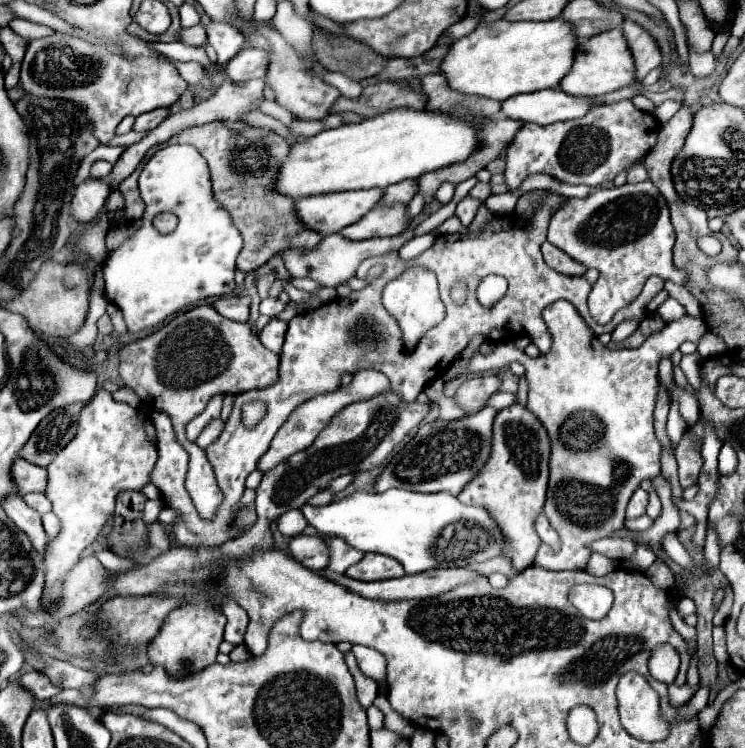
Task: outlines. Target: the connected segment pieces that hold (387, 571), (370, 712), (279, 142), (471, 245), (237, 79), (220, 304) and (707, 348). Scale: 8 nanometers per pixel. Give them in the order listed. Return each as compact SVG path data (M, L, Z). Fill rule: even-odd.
M366 553L366 557L360 563L348 567L346 575L352 579L360 579L360 581L380 581L380 579L402 577L404 567L392 557Z
M375 705L367 709L367 718L370 728L381 729L384 726L384 715Z
M222 121L198 125L186 129L184 133L170 137L166 145L188 143L196 147L202 157L208 161L212 175L212 189L216 201L220 201L232 215L234 225L238 227L244 239L244 247L236 259L236 267L244 273L262 267L270 257L282 253L286 247L298 249L314 249L322 235L304 227L296 217L294 203L296 199L282 197L280 193L272 193L272 185L276 183L276 173L280 173L280 161L288 155L290 143L276 135L270 129L262 127L246 127L242 131L228 131Z
M546 191L544 199L538 203L536 211L530 215L520 215L520 217L518 215L506 215L506 217L500 215L500 217L492 217L490 223L480 231L468 229L466 233L440 235L440 237L436 237L436 241L430 249L426 249L416 259L412 259L412 261L420 261L420 263L410 263L410 261L404 263L398 257L398 253L386 253L386 257L370 257L358 267L360 277L364 279L372 265L382 263L382 265L386 265L386 271L378 281L366 285L360 291L352 291L346 299L338 297L338 301L330 301L316 311L306 311L306 313L296 315L288 323L284 347L280 353L280 377L278 377L276 385L272 385L268 389L260 389L260 391L240 393L236 397L232 415L224 425L222 435L214 443L210 443L206 449L206 457L208 457L210 465L214 467L218 485L224 493L224 501L222 501L220 509L216 511L216 517L212 517L212 521L202 521L202 517L198 517L196 507L192 505L192 499L190 499L188 491L184 489L188 453L184 451L184 447L178 445L170 417L160 411L152 413L152 421L158 431L158 465L156 465L152 483L160 489L168 507L176 509L176 503L178 503L176 511L180 513L180 517L172 525L174 541L180 545L186 545L186 547L216 547L216 545L222 545L224 541L232 539L234 535L232 535L230 523L236 517L234 505L240 501L240 497L246 489L244 487L246 477L256 469L258 459L268 451L276 431L286 423L288 415L298 405L302 405L304 401L308 401L316 395L330 393L336 387L340 387L340 377L344 373L356 373L360 369L382 371L390 379L394 393L398 393L404 401L416 401L418 393L424 391L424 387L432 379L442 377L450 369L452 361L466 349L468 341L474 335L484 335L488 341L498 341L492 337L514 339L524 331L526 335L530 335L532 343L540 349L542 355L548 353L552 347L552 337L540 319L540 311L556 299L570 301L596 335L614 331L614 327L620 325L622 321L632 321L632 319L642 321L646 317L644 315L646 305L664 287L664 281L660 277L650 277L646 281L644 291L634 301L634 313L630 313L630 305L628 305L626 309L620 311L620 315L616 315L612 319L612 323L602 327L602 325L594 323L594 319L588 315L586 299L592 289L592 283L588 283L584 277L560 275L558 271L550 269L546 265L546 261L542 259L540 245L546 241L548 221L552 217L552 213L556 213L556 209L562 209L564 201L568 201L568 199L558 193ZM412 265L426 265L430 271L436 273L438 285L440 285L440 299L446 307L446 317L436 327L424 333L422 341L418 341L418 345L412 351L406 351L404 341L402 341L402 331L400 331L398 323L394 321L394 317L384 309L380 295L388 281L392 281L404 269L408 269ZM490 273L506 277L510 287L508 287L506 297L502 297L494 307L484 309L476 299L476 287L478 287L480 279L484 279ZM456 281L466 283L466 301L462 305L456 305L450 297L450 289L454 287ZM250 401L266 403L266 415L254 427L246 427L242 423L242 405L250 403Z
M246 47L234 59L230 59L224 69L226 69L226 75L234 83L244 83L250 79L264 79L268 71L268 53Z
M220 297L212 303L212 307L222 315L232 321L248 321L248 311L250 311L250 299L248 297Z
M704 333L704 339L700 339L700 343L698 343L698 353L704 357L704 359L708 359L708 357L716 357L716 355L720 355L720 353L724 353L726 351L726 345L724 345L724 341L722 341L722 337L716 337L716 335L712 335L712 333Z

